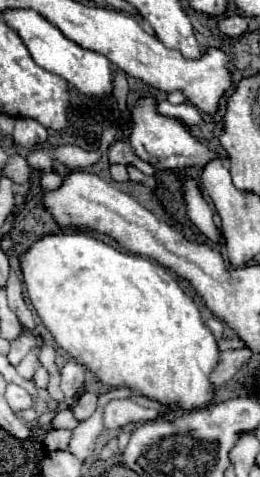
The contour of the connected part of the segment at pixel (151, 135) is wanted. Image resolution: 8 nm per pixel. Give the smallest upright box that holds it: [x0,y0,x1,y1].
[129,97,221,169]

